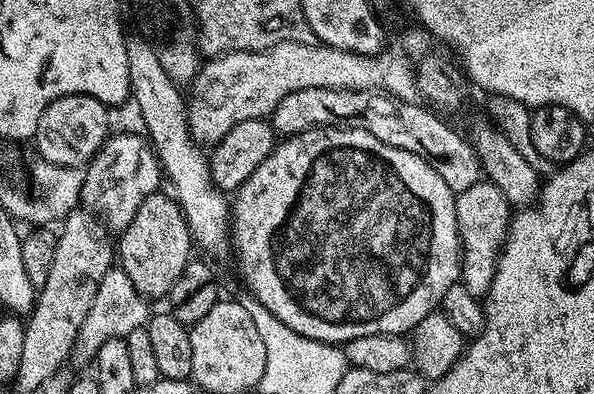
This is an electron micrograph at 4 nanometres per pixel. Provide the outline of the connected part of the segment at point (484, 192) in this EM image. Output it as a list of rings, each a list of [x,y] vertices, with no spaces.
[[[488,181],[472,184],[472,188],[464,188],[464,192],[456,195],[456,228],[462,245],[462,277],[460,284],[472,292],[479,300],[485,299],[486,293],[494,279],[498,267],[498,255],[502,253],[502,243],[506,240],[506,227],[512,217],[509,200],[496,188],[496,184]]]

